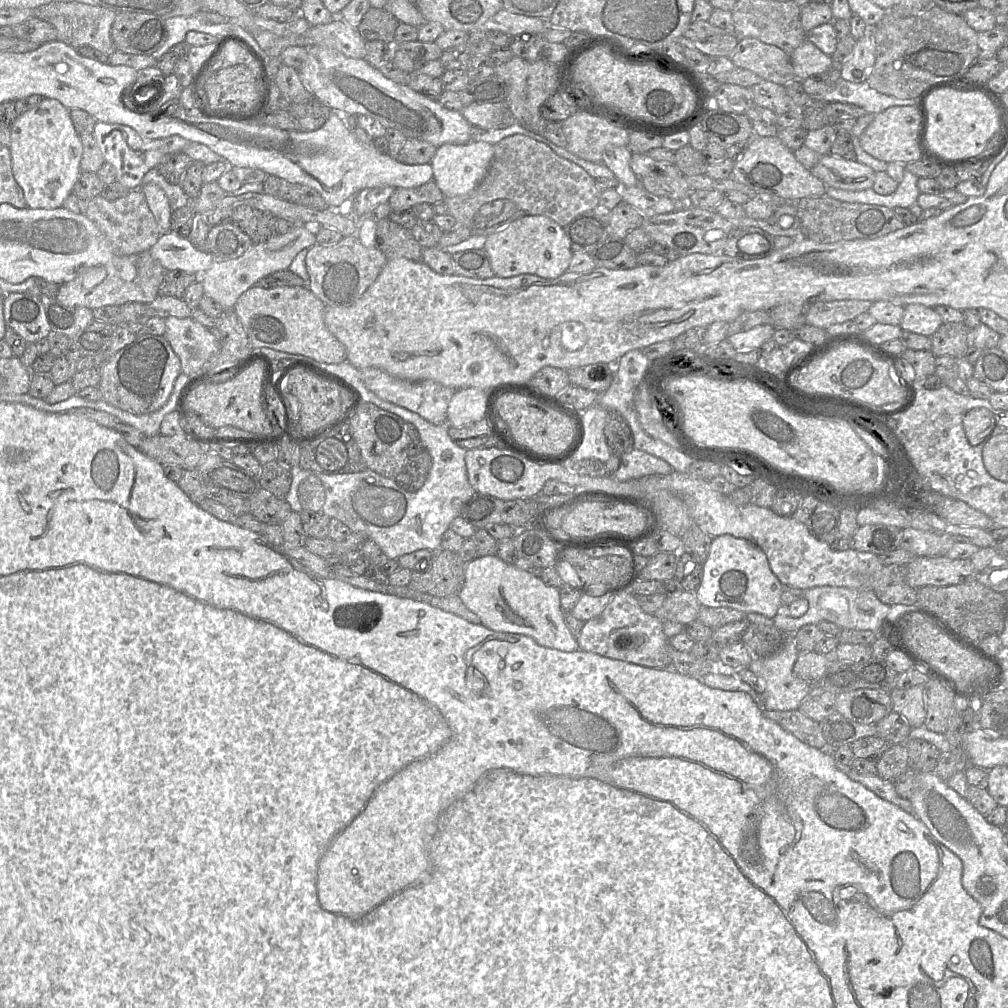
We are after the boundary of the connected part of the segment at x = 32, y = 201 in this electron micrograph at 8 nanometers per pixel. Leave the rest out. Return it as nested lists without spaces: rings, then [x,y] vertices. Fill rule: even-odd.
[[[44,98],[32,109],[18,115],[10,129],[12,173],[23,190],[27,207],[62,207],[80,176],[83,154],[80,135],[73,125],[70,110],[56,99]]]

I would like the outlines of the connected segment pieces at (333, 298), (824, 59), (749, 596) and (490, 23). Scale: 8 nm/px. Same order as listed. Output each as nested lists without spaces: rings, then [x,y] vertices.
[[[355,235],[335,244],[315,244],[307,250],[308,288],[325,306],[347,306],[359,299],[388,262],[375,247],[364,246]]]
[[[807,39],[790,54],[790,58],[796,79],[801,81],[836,65],[830,55],[822,52]]]
[[[729,534],[712,537],[707,558],[702,562],[702,579],[695,597],[701,606],[727,607],[743,613],[759,613],[768,618],[774,618],[782,610],[782,584],[772,572],[765,553],[753,542],[737,538]]]
[[[502,8],[485,23],[483,28],[485,31],[501,31],[514,37],[522,33],[542,36],[548,26],[548,19],[514,14]]]

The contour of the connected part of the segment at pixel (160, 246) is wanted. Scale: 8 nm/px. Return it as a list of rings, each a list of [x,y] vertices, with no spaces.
[[[173,231],[163,232],[149,252],[167,271],[182,270],[194,275],[202,275],[215,261],[209,252],[198,250],[188,237]]]

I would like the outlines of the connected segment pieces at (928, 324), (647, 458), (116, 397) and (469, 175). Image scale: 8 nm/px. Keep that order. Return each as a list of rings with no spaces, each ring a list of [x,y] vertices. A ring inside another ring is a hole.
[[[909,304],[904,307],[900,323],[902,330],[931,337],[943,324],[940,315],[932,307]]]
[[[633,449],[620,456],[620,466],[614,478],[618,481],[627,481],[652,474],[670,474],[672,471],[672,467],[663,459],[645,451]]]
[[[145,334],[119,350],[100,372],[98,387],[102,400],[134,415],[143,415],[153,413],[167,403],[182,369],[179,357],[164,335]]]
[[[470,141],[466,144],[444,144],[437,148],[430,164],[433,181],[445,198],[471,192],[486,176],[494,156],[494,145],[484,141]]]

